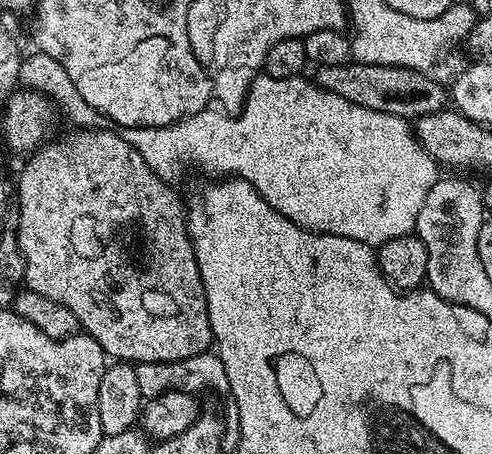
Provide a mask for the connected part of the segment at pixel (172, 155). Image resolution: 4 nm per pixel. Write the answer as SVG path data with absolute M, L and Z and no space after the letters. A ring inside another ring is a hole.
M40 50L34 51L34 53L35 54L28 53L24 57L21 72L18 73L19 86L24 89L33 89L46 95L56 105L56 109L59 110L60 115L66 121L68 119L71 123L76 125L74 127L117 132L121 136L121 140L125 140L125 144L129 144L133 148L137 148L137 152L141 152L145 164L149 164L149 168L153 168L153 172L157 172L157 176L168 180L174 179L174 174L181 173L183 166L189 165L190 162L196 162L201 169L208 170L209 173L215 174L211 176L234 176L237 178L244 178L249 184L253 184L253 188L256 192L258 192L274 210L281 212L281 216L285 216L289 220L293 220L297 223L298 226L303 226L307 230L317 234L345 236L349 240L357 240L361 244L372 248L383 246L389 240L397 240L397 236L405 236L414 231L415 225L417 224L417 216L421 212L421 204L425 204L425 196L429 196L429 188L433 188L433 184L438 182L441 177L441 167L439 163L429 156L429 152L425 152L425 148L419 143L419 137L416 136L412 123L408 121L408 119L397 116L396 114L390 114L389 112L373 112L373 108L361 108L361 104L353 104L349 100L345 100L341 96L337 96L325 88L316 86L314 81L307 76L277 80L273 76L260 73L251 81L251 87L247 90L247 98L243 102L241 109L234 116L227 112L220 112L215 108L208 108L196 114L191 114L187 118L182 118L181 121L174 122L168 126L118 127L115 121L110 120L103 113L97 112L82 99L81 94L77 92L77 86L73 84L73 80L70 79L68 72L57 60Z

